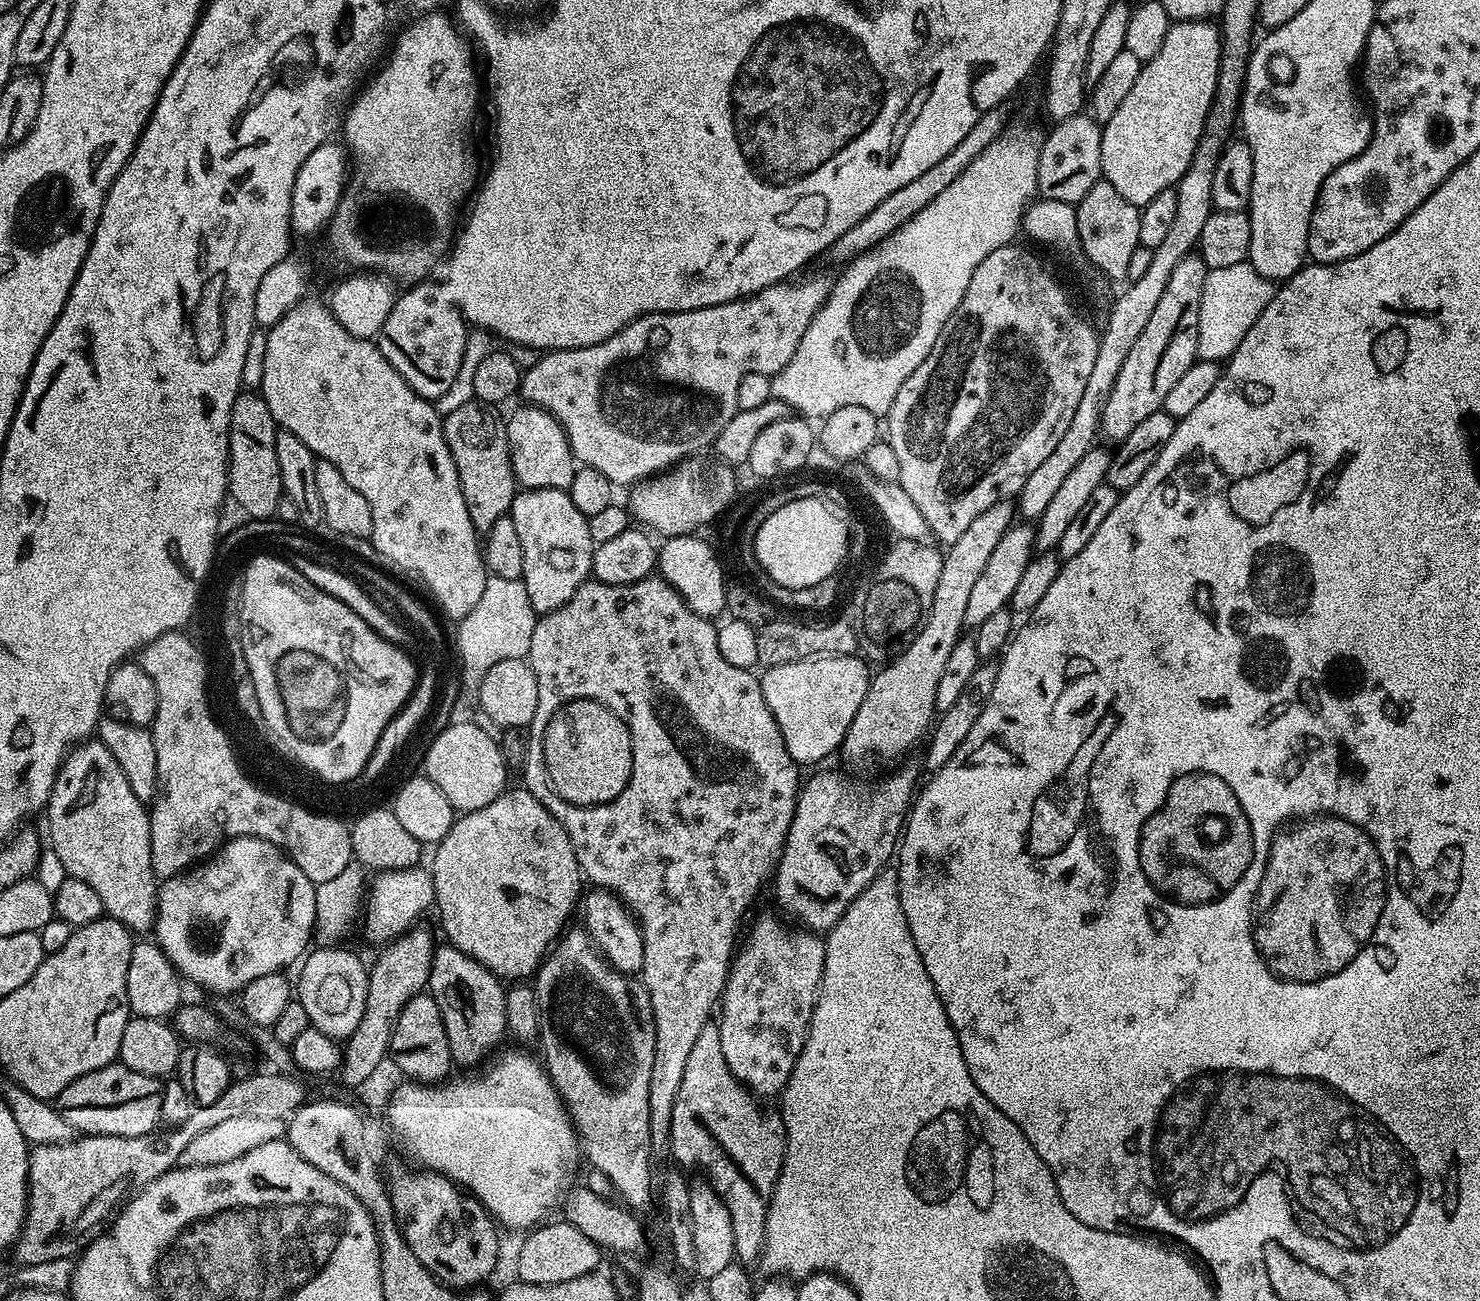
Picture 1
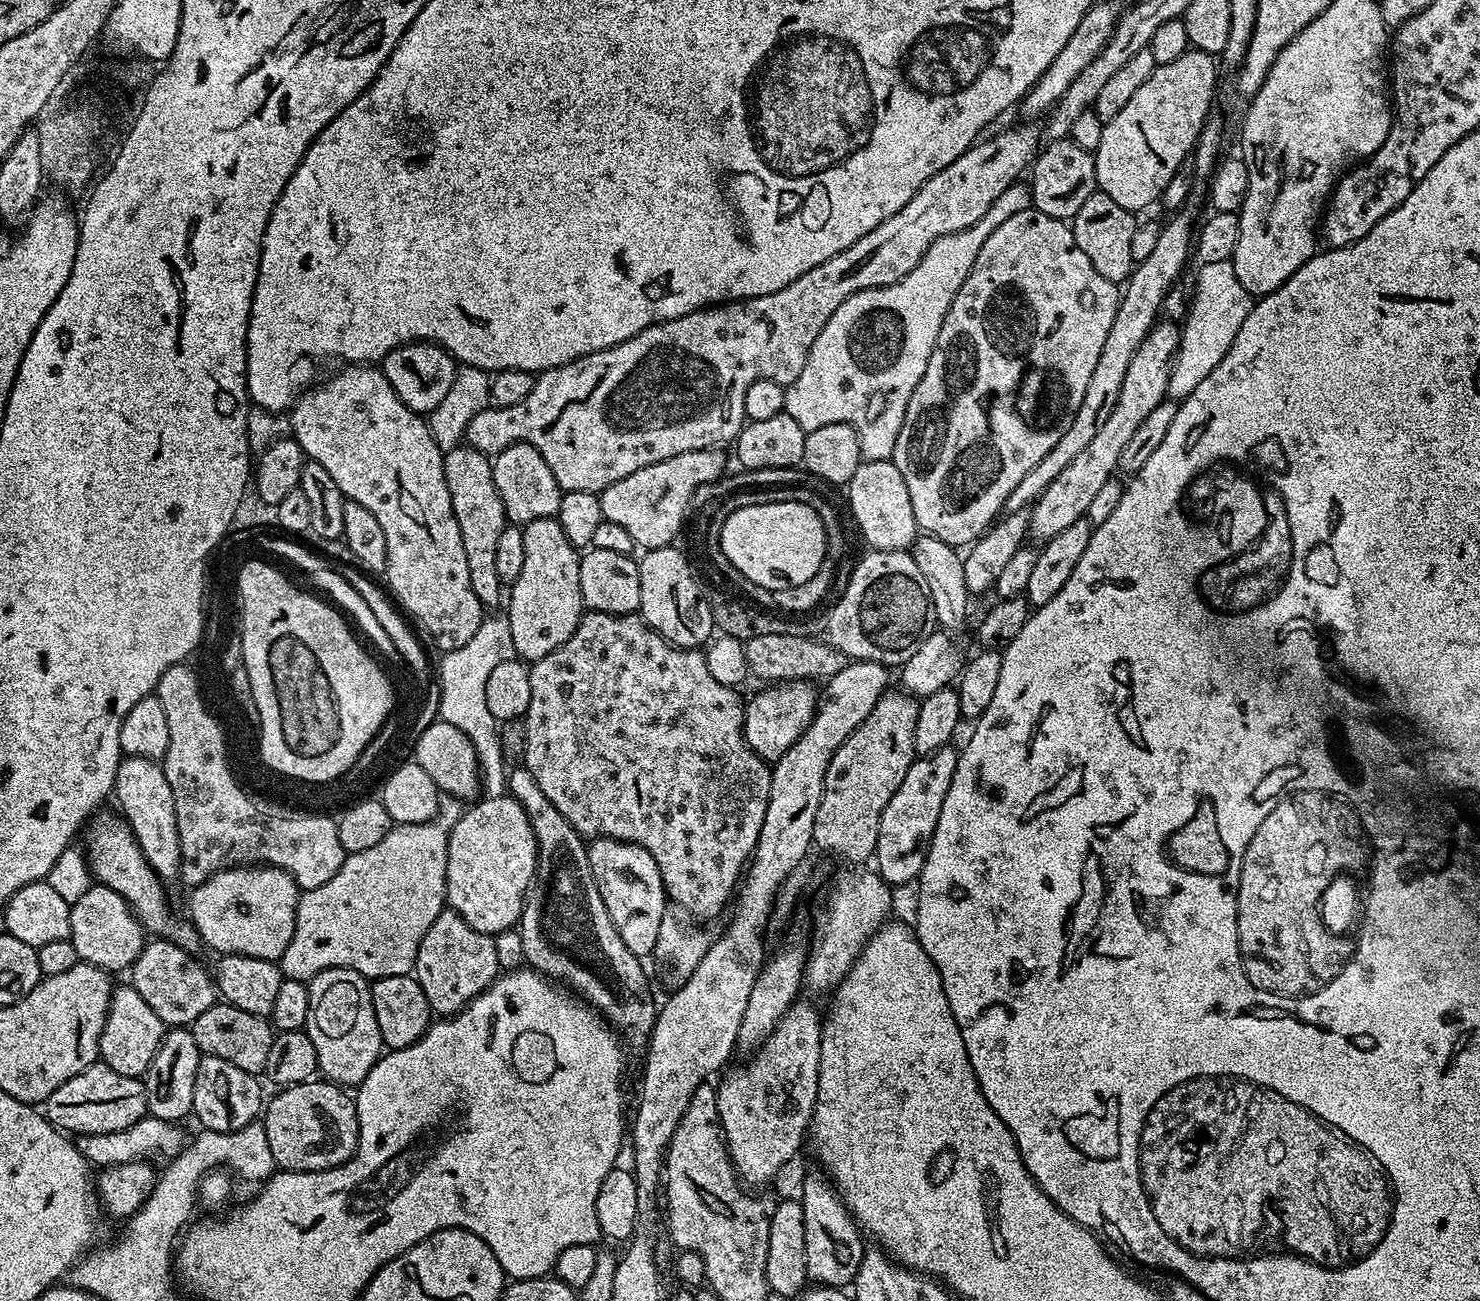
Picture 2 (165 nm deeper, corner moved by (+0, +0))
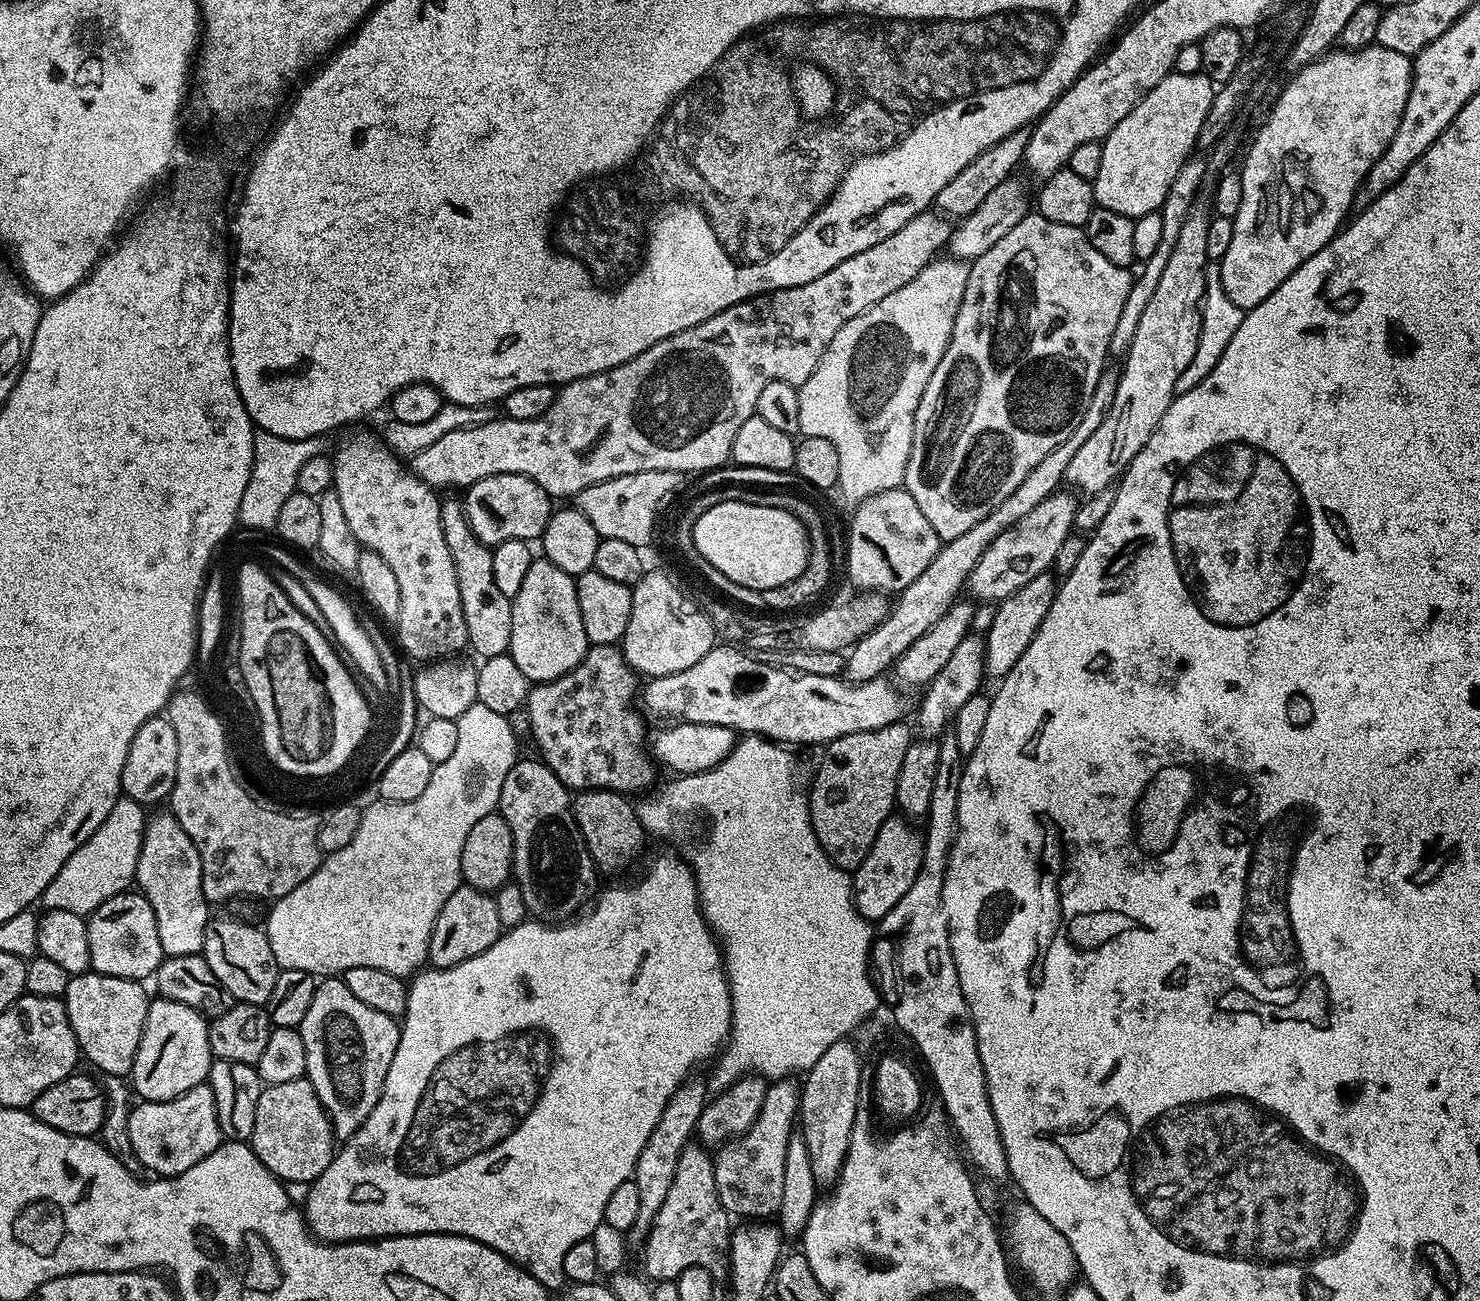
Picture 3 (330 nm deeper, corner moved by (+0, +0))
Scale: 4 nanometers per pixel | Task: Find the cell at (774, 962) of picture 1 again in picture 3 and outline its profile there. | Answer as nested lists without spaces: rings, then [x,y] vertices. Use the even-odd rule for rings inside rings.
[[[792,1078],[768,1084],[762,1110],[746,1134],[729,1140],[715,1153],[712,1169],[716,1193],[729,1217],[772,1218],[782,1206],[782,1181],[786,1166],[786,1142],[794,1134],[800,1110],[800,1088]]]

